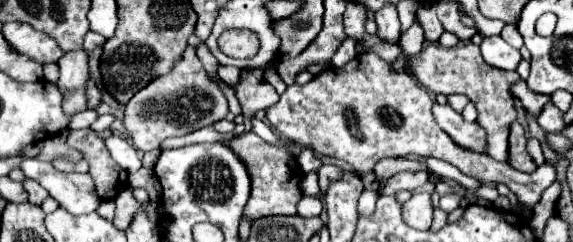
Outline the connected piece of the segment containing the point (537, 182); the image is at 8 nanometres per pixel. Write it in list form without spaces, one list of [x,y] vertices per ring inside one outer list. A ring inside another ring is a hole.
[[[366,51],[356,55],[346,67],[326,69],[308,85],[292,85],[280,95],[280,101],[266,107],[266,119],[286,139],[310,145],[316,153],[332,155],[350,163],[356,173],[368,173],[382,157],[398,157],[416,153],[452,163],[464,175],[482,183],[504,183],[518,195],[518,201],[532,209],[542,191],[554,183],[556,171],[552,165],[542,165],[534,173],[522,173],[508,163],[494,161],[486,153],[472,153],[456,145],[434,121],[432,99],[414,77],[398,73],[378,53]]]

